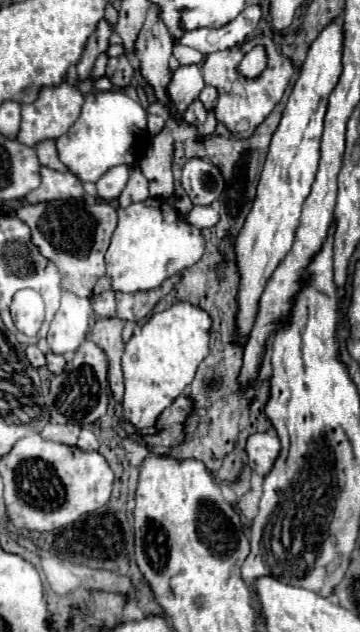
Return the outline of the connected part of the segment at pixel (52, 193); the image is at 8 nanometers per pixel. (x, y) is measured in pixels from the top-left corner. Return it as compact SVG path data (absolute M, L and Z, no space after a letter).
M41 168L41 184L33 192L25 196L29 204L49 202L49 200L67 200L67 198L81 198L83 184L71 172L59 172L51 168Z

